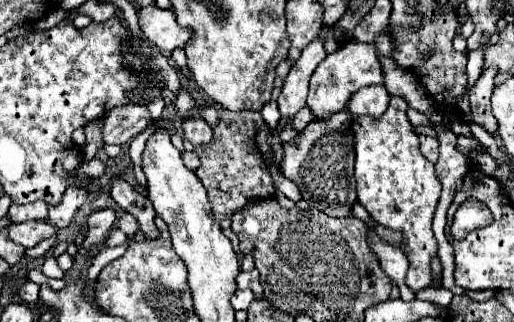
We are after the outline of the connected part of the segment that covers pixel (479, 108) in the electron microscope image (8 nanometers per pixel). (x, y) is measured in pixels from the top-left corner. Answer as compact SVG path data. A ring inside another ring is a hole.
M485 68L469 92L469 104L471 104L471 114L475 124L483 126L493 136L497 132L497 120L491 114L491 92L495 88L495 82L493 82L495 76L497 76L495 68Z

